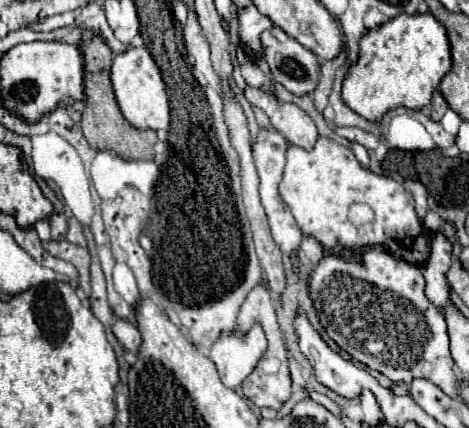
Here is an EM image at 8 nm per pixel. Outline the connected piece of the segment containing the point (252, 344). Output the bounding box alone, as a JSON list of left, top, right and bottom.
[209,324,267,388]

